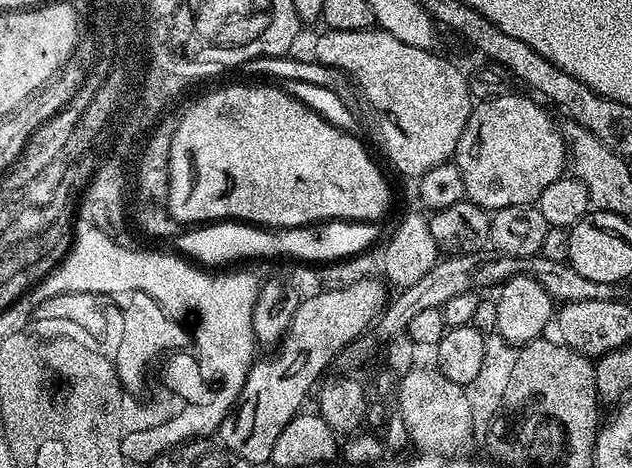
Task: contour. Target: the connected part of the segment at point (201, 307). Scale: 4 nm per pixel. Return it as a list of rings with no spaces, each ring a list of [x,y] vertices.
[[[84,226],[82,237],[73,241],[71,250],[59,266],[40,282],[42,296],[34,296],[34,304],[38,307],[62,292],[94,292],[98,296],[106,296],[111,292],[134,290],[140,296],[149,294],[165,310],[163,313],[167,317],[187,324],[202,349],[202,369],[208,371],[216,384],[214,404],[206,408],[208,412],[192,414],[178,422],[180,430],[197,430],[194,440],[199,439],[206,436],[206,428],[215,431],[228,411],[236,405],[242,384],[246,382],[246,376],[258,354],[252,323],[254,290],[250,272],[247,268],[224,268],[213,272],[193,264],[176,252],[159,254],[156,250],[132,249],[131,245],[118,245],[110,236],[106,236],[106,232],[98,232],[98,228]]]

